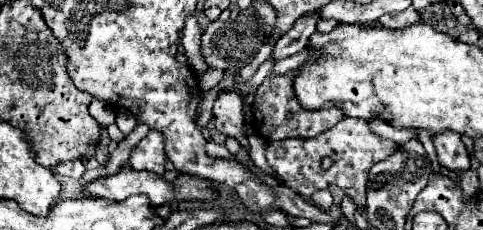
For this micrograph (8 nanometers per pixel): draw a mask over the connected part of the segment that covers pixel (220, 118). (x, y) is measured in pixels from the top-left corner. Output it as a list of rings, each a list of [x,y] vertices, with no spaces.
[[[240,90],[222,92],[214,102],[214,126],[220,134],[232,136],[248,150],[248,138],[244,134],[244,114],[242,114],[242,98]]]

